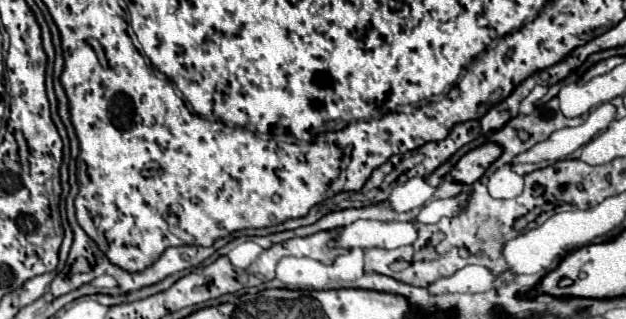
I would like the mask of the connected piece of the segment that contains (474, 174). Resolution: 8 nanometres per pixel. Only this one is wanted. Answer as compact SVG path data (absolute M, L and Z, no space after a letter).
M485 142L483 146L467 152L457 166L451 170L451 178L455 182L463 182L463 184L473 184L477 182L485 170L501 156L503 148L497 142Z

